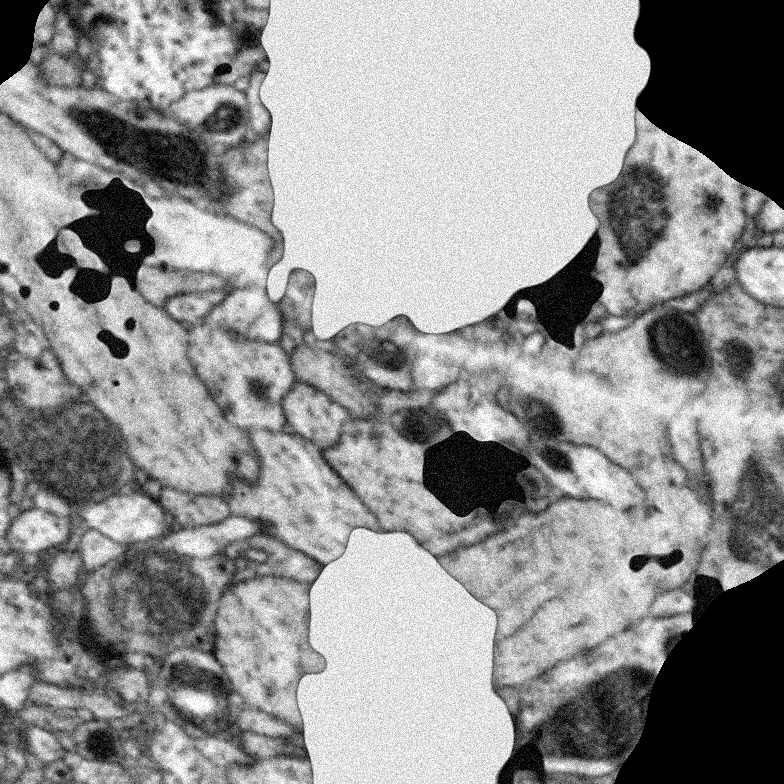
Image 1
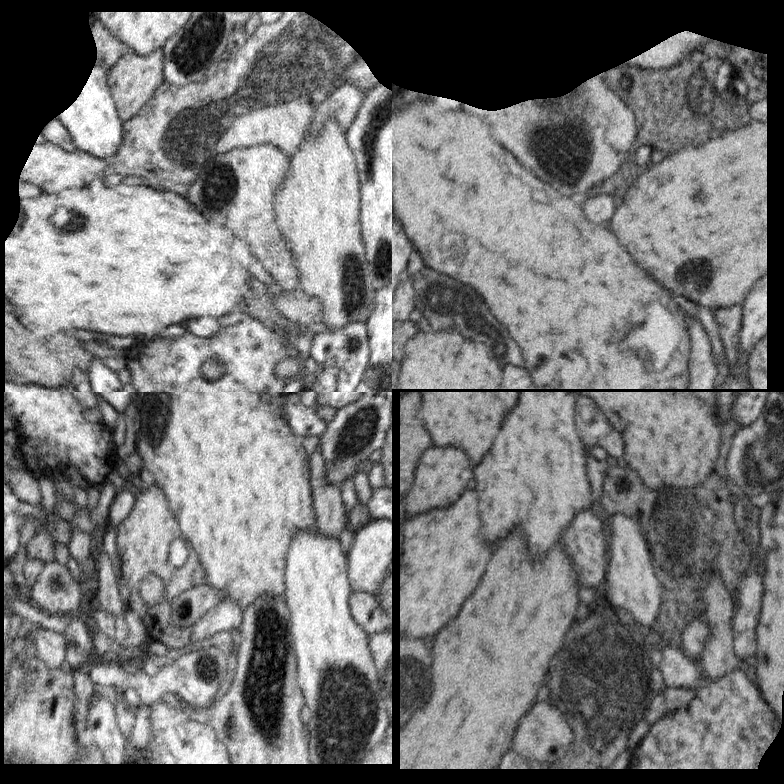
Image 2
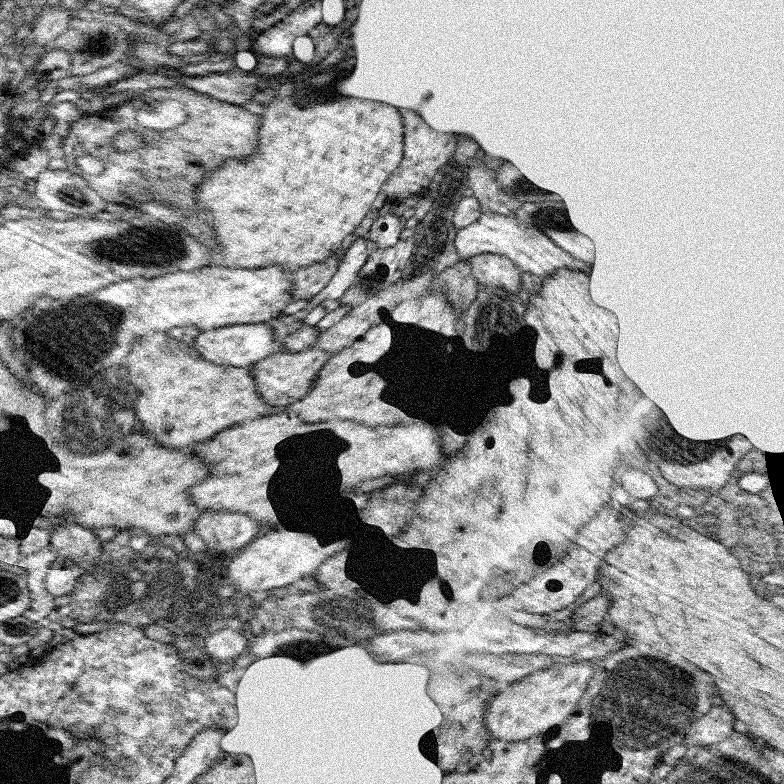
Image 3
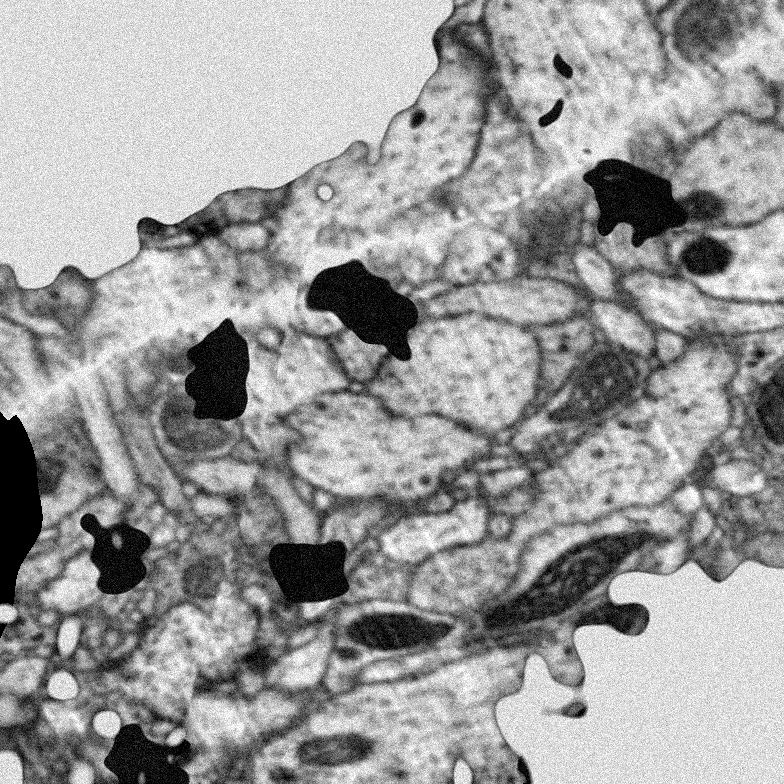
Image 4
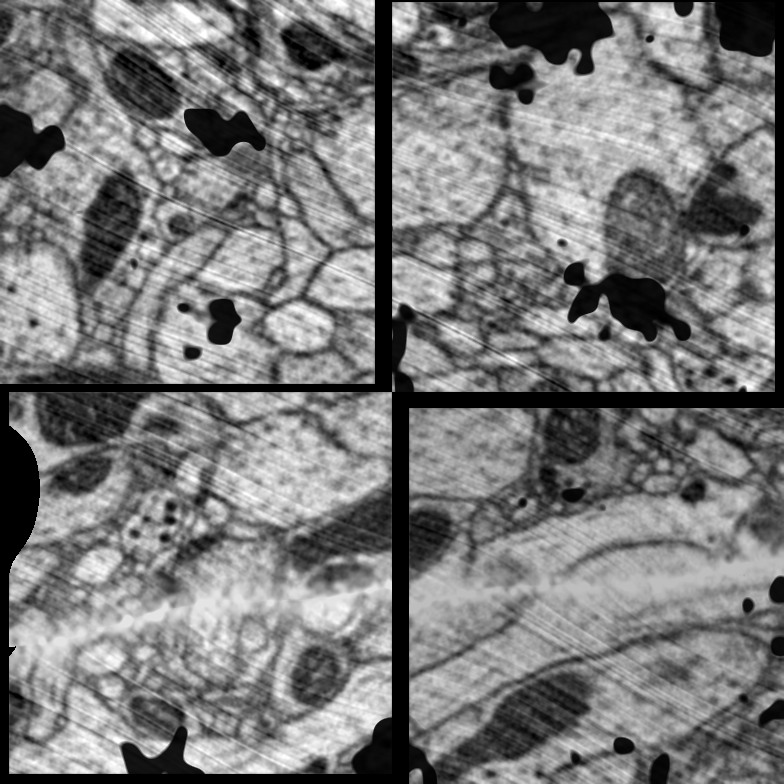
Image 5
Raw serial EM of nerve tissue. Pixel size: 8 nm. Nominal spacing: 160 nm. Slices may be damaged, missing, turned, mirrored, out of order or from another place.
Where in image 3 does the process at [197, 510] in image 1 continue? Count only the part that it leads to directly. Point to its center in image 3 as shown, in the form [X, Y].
[223, 532]

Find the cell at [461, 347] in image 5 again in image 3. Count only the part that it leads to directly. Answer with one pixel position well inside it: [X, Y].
[349, 271]

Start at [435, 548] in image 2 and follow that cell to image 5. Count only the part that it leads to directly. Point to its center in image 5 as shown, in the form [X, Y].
[213, 352]

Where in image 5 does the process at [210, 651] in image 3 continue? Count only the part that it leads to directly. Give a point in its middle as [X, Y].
[327, 615]

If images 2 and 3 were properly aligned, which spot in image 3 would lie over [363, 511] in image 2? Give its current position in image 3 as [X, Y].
[270, 330]

